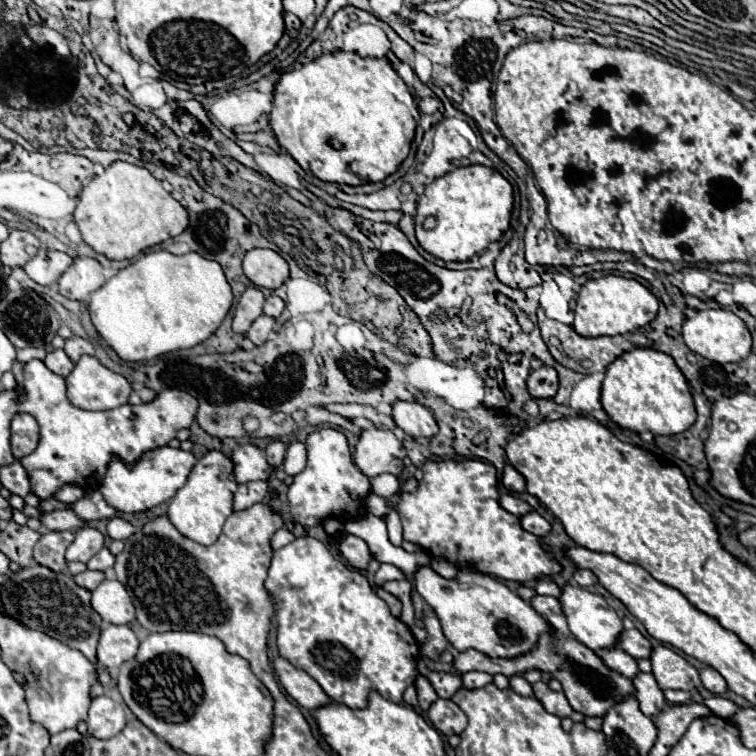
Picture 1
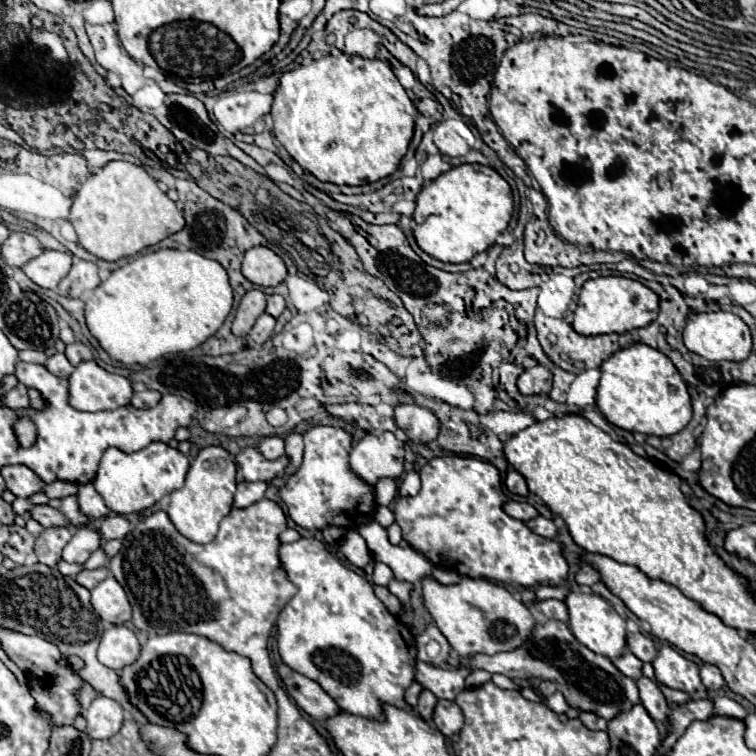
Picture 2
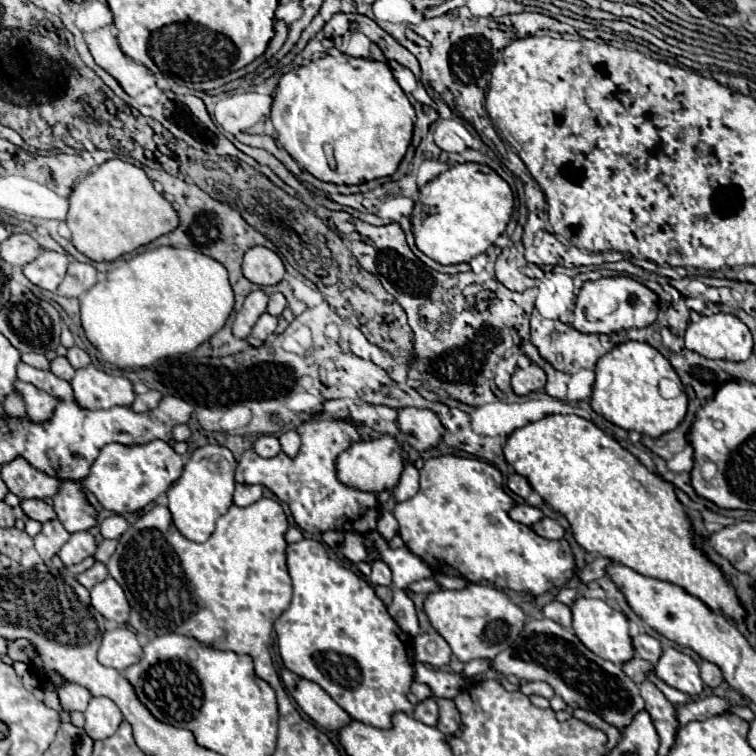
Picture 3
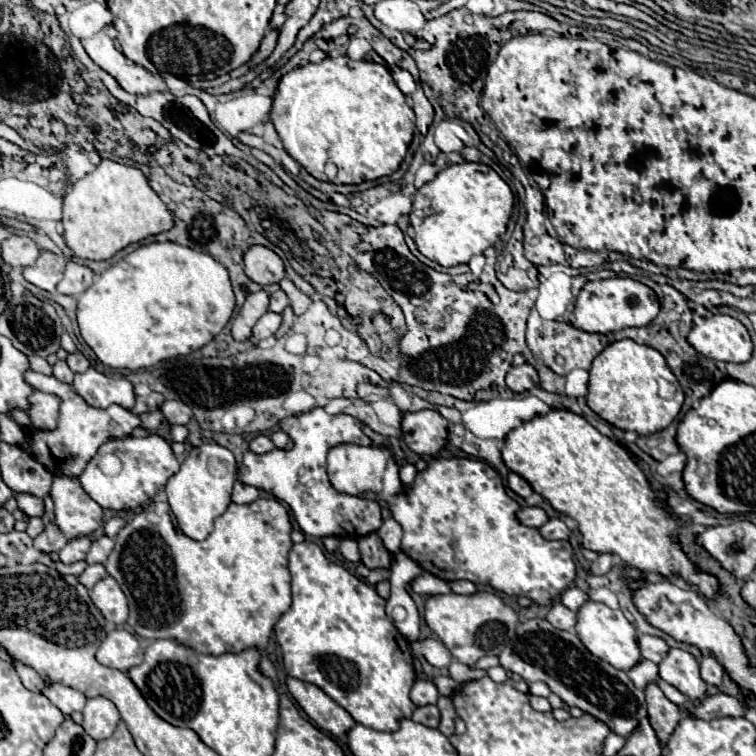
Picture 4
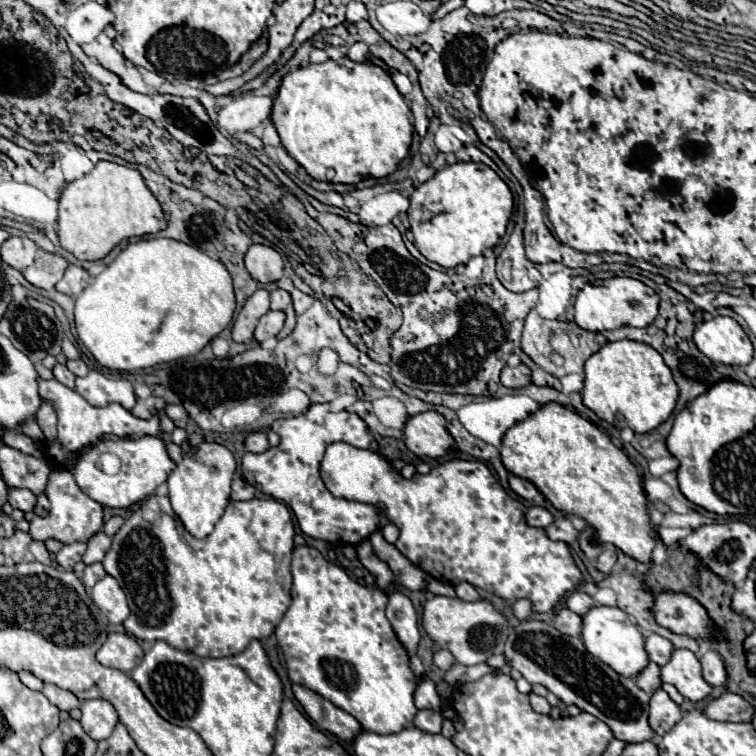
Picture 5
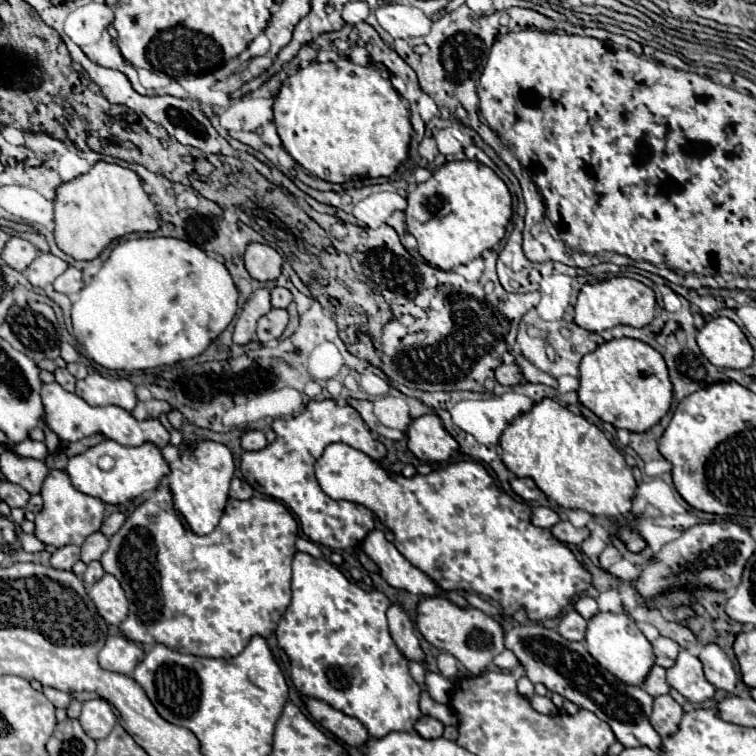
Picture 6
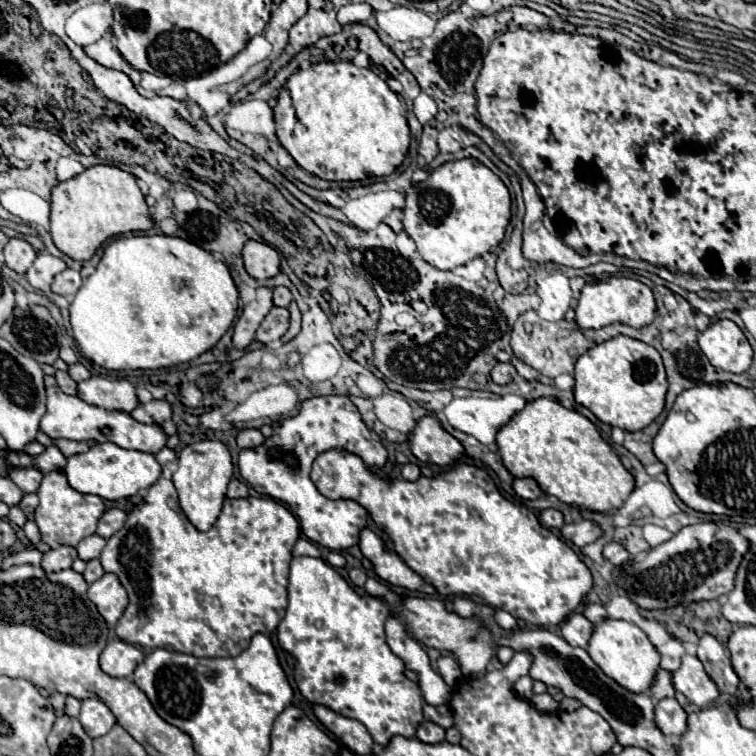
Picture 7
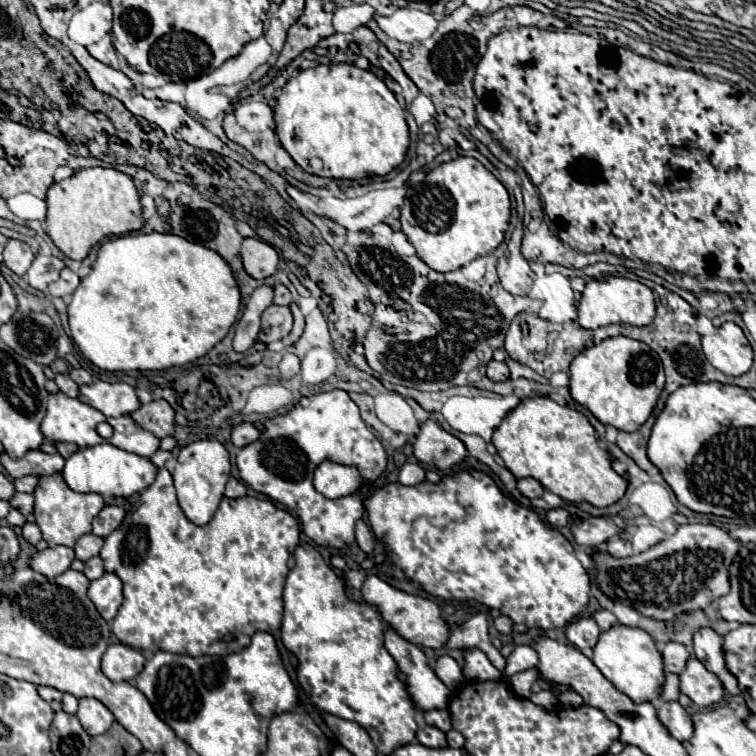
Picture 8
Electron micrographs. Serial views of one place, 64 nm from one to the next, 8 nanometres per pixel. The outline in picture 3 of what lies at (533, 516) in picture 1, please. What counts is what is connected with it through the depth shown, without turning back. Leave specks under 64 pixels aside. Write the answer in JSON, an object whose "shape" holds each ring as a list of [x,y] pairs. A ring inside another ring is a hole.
{"shape":[[[542,518],[540,522],[536,522],[536,524],[532,526],[532,530],[534,530],[538,536],[548,538],[548,540],[560,540],[560,538],[564,536],[564,528],[562,528],[556,520],[552,520],[552,518]]]}

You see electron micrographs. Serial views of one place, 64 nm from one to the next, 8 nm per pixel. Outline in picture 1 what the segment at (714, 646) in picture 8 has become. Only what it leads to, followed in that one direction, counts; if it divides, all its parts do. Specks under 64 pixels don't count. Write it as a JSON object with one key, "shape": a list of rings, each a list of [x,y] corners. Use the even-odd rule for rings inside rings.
{"shape":[[[704,668],[704,670],[700,670],[700,680],[702,680],[704,688],[706,688],[708,692],[716,694],[716,696],[720,696],[720,694],[724,694],[724,692],[728,690],[726,680],[724,680],[724,678],[720,676],[720,672],[716,672],[714,668]]]}

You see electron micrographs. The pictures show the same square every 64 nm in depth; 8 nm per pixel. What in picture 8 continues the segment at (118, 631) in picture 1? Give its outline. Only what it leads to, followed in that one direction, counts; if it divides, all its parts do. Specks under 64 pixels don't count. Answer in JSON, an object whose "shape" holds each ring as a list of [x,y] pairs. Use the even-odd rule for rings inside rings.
{"shape":[[[110,644],[108,650],[102,656],[102,672],[112,682],[130,682],[144,666],[146,658],[140,654],[140,650],[128,646],[128,644]]]}

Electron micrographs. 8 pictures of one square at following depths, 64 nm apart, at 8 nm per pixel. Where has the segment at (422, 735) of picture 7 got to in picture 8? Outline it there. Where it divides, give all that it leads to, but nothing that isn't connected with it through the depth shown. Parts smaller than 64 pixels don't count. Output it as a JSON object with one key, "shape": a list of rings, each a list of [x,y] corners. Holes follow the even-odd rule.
{"shape":[[[424,726],[418,730],[418,742],[428,746],[428,748],[440,748],[440,746],[446,746],[446,734],[442,730],[438,730],[436,726]]]}

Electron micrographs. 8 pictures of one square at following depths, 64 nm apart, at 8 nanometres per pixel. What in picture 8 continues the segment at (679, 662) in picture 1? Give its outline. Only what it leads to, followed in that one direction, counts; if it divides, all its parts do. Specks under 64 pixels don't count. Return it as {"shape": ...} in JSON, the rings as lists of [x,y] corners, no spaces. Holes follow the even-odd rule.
{"shape":[[[688,658],[688,664],[680,674],[680,692],[700,708],[712,706],[724,696],[720,680],[712,672],[708,672],[698,658]]]}

